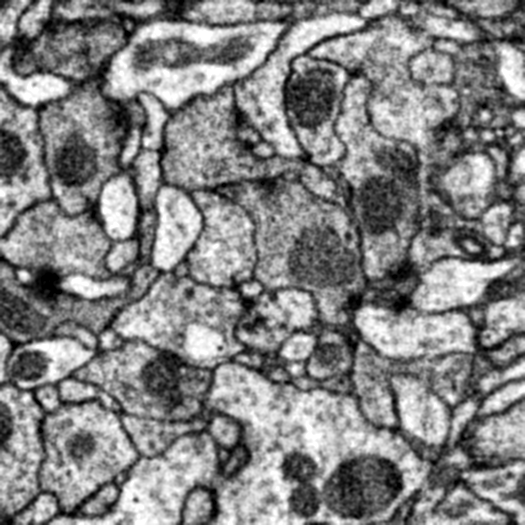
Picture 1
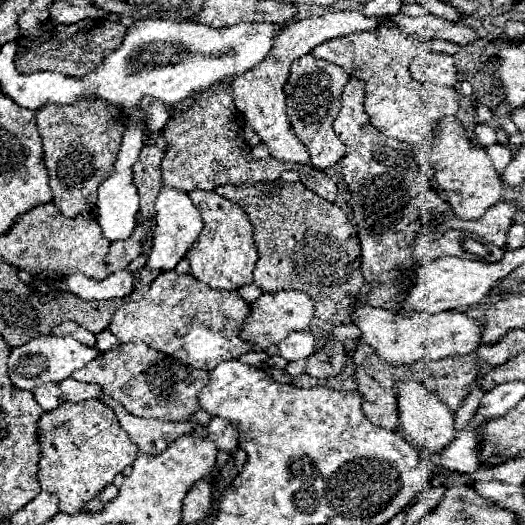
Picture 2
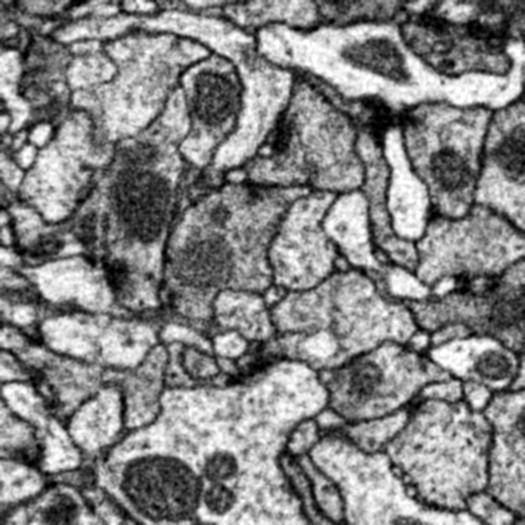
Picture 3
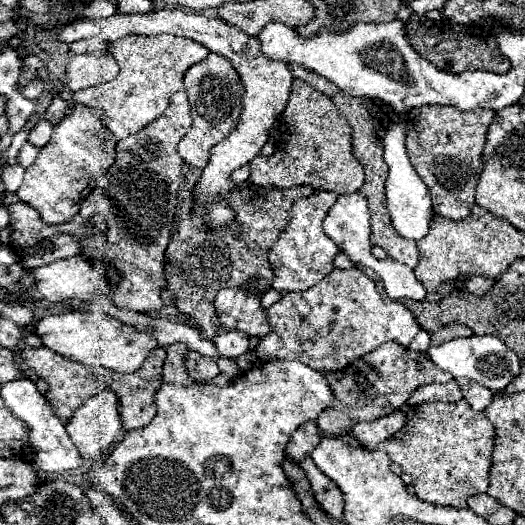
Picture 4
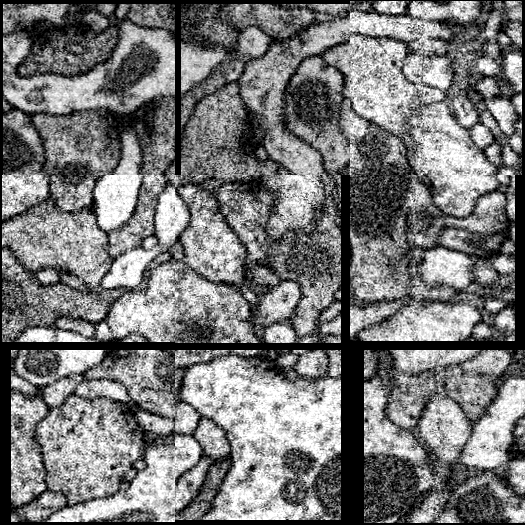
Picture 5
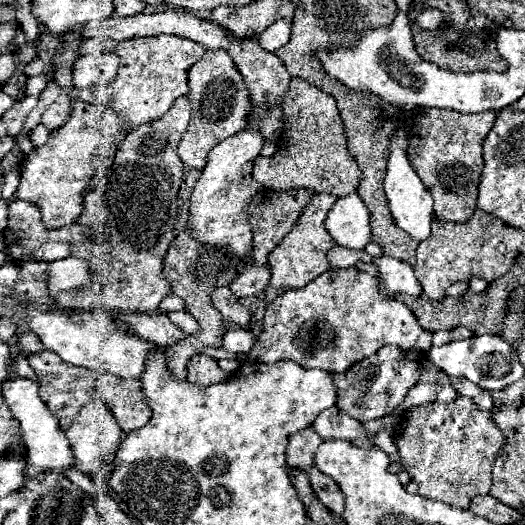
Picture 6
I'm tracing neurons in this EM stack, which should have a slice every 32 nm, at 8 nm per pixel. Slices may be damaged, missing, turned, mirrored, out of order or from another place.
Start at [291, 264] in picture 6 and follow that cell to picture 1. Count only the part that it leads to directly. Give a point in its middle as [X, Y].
[225, 256]

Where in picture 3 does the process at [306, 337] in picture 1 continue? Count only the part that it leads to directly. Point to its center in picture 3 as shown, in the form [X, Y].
[229, 345]

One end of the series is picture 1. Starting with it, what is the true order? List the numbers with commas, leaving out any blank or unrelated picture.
1, 2, 3, 4, 5, 6

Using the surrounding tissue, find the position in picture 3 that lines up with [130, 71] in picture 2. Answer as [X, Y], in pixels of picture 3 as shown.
[394, 71]

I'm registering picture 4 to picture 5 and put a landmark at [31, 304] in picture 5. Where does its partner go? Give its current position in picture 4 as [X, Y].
[494, 313]

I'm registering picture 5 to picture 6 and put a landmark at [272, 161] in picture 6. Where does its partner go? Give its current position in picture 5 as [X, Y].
[257, 165]

